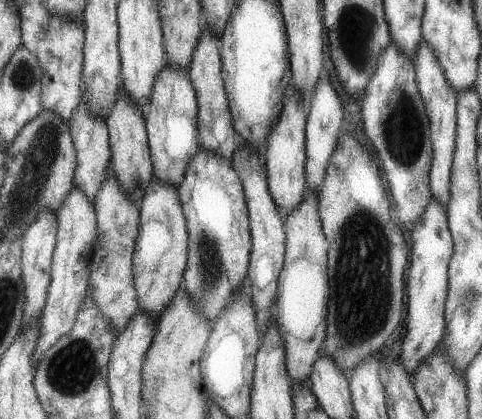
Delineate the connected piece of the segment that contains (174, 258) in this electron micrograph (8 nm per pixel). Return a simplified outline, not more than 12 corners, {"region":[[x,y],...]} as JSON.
{"region":[[152,175],[132,253],[137,309],[179,289],[187,238],[177,188]]}

